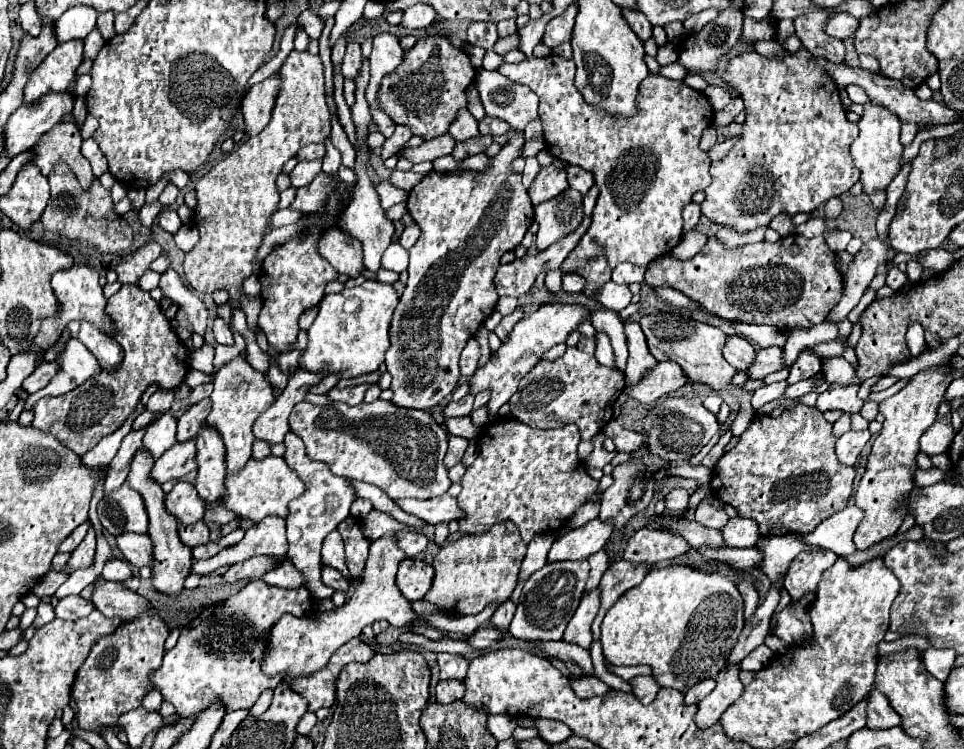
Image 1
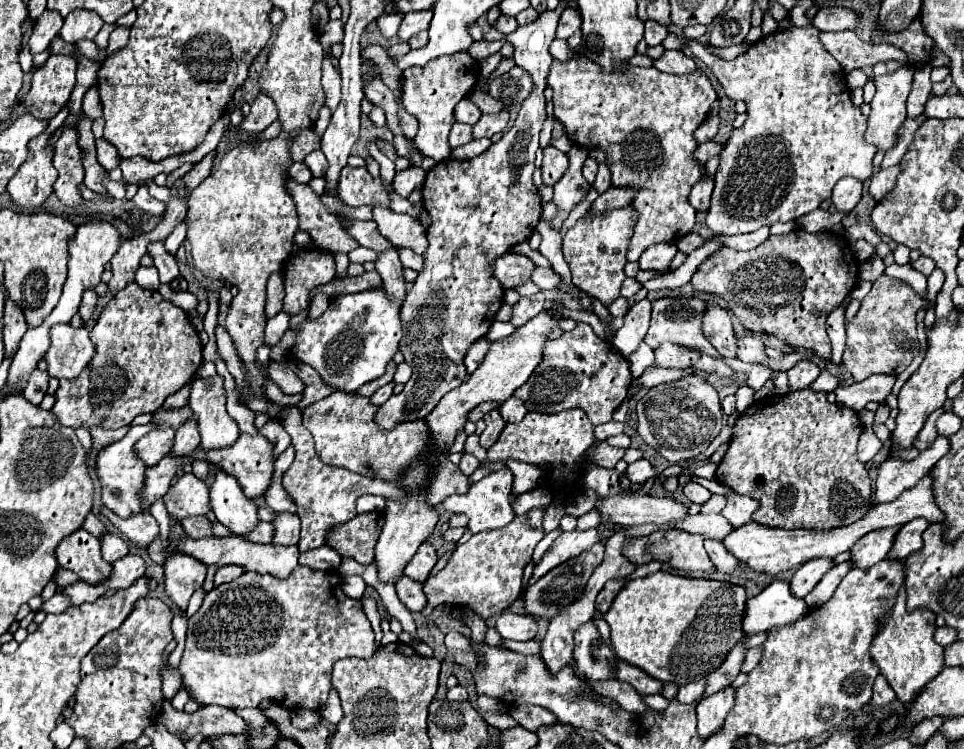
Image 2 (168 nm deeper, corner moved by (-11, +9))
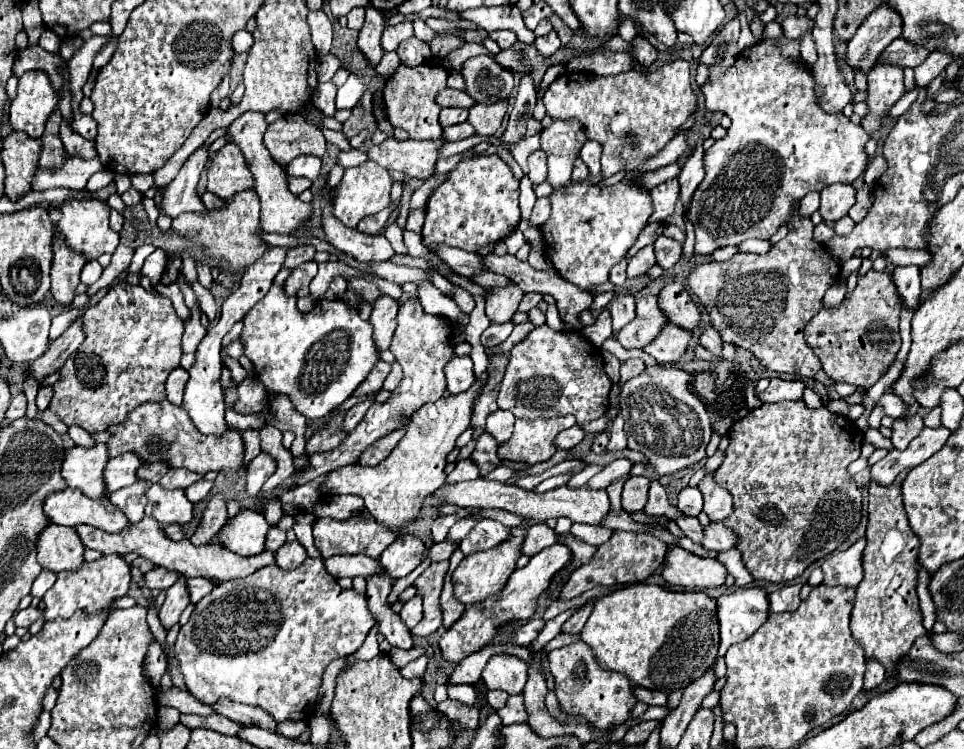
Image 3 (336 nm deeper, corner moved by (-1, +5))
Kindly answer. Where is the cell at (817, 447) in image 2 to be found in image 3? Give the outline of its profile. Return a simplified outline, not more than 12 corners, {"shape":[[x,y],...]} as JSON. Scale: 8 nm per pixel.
{"shape":[[802,400],[728,432],[714,480],[756,580],[858,526],[862,432]]}

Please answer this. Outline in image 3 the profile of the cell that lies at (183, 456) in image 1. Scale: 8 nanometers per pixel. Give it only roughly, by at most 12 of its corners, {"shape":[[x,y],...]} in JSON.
{"shape":[[138,480],[108,498],[130,524],[144,518],[148,488]]}

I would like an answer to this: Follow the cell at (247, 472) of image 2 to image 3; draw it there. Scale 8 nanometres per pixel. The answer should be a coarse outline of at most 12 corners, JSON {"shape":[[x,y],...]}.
{"shape":[[166,398],[108,428],[110,458],[244,474],[238,430],[200,434]]}

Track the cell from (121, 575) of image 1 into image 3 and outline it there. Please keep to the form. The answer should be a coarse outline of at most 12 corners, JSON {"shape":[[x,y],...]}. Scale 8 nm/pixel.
{"shape":[[118,556],[60,572],[42,596],[44,618],[108,612],[128,594]]}

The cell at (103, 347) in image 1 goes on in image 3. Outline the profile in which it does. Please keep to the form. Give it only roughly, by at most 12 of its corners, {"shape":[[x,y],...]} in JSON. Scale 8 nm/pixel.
{"shape":[[54,232],[52,286],[56,302],[68,306],[80,284],[86,256],[70,252]]}

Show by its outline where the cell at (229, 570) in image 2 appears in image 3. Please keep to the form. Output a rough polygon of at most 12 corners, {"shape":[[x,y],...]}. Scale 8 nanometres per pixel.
{"shape":[[186,580],[190,602],[212,592],[212,580]]}

